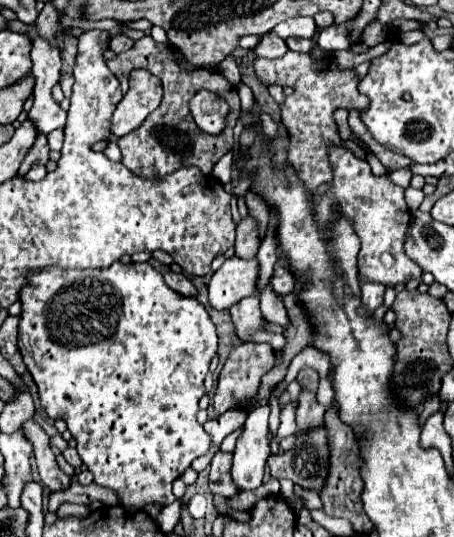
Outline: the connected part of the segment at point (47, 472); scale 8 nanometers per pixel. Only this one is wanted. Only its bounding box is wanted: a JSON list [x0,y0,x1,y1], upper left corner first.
[22,419,70,491]

